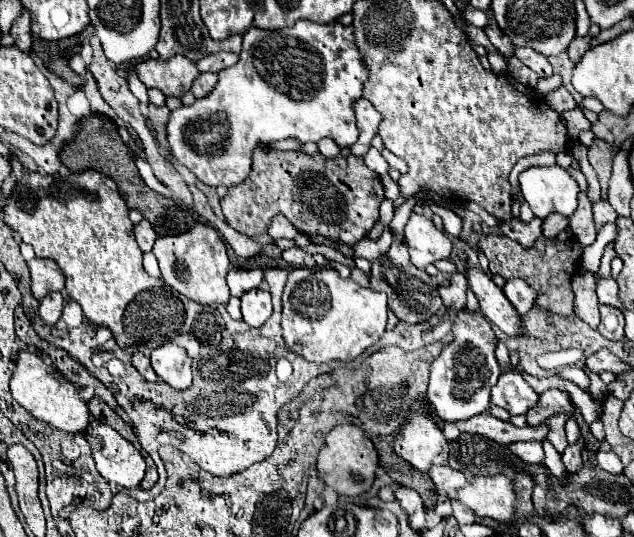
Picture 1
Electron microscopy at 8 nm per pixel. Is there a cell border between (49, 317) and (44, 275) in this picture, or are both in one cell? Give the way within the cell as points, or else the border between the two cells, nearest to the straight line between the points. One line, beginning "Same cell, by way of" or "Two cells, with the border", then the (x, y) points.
Two cells, with the border (38, 301), (43, 300), (43, 298), (45, 296), (48, 296), (51, 292), (62, 292), (63, 294)

